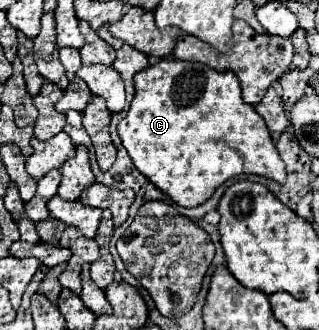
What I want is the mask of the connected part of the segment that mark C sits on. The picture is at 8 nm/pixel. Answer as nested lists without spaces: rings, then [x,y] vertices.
[[[160,59],[160,63],[146,67],[134,79],[136,95],[128,115],[118,123],[118,135],[136,169],[162,193],[166,193],[180,207],[198,207],[212,197],[212,193],[232,177],[260,175],[284,183],[286,169],[280,159],[264,119],[252,105],[246,105],[240,95],[240,81],[232,71],[214,71],[208,65]]]

